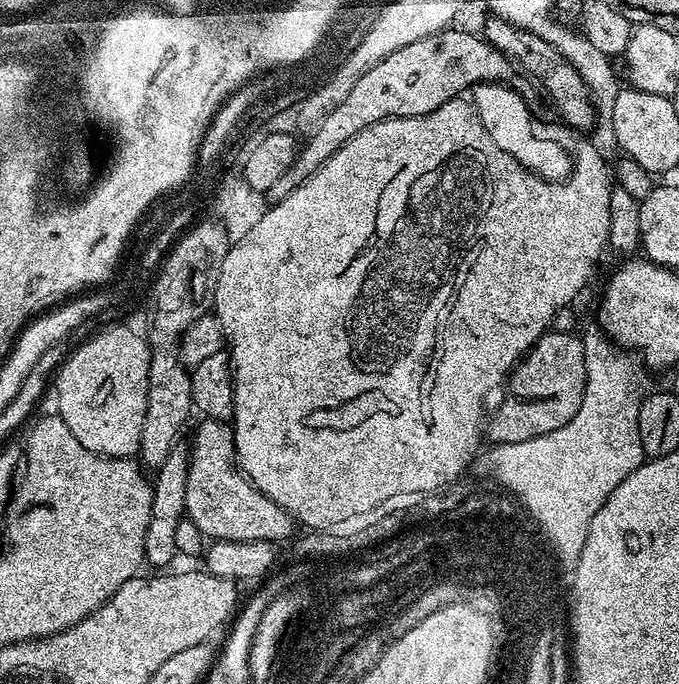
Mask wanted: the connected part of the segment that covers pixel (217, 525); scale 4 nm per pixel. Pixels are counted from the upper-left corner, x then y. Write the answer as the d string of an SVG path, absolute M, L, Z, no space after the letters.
M207 418L199 422L201 424L197 426L190 443L186 516L194 522L202 536L212 542L281 542L286 539L294 527L293 518L282 505L275 504L266 498L266 494L258 491L240 471L236 462L236 443L231 423Z

